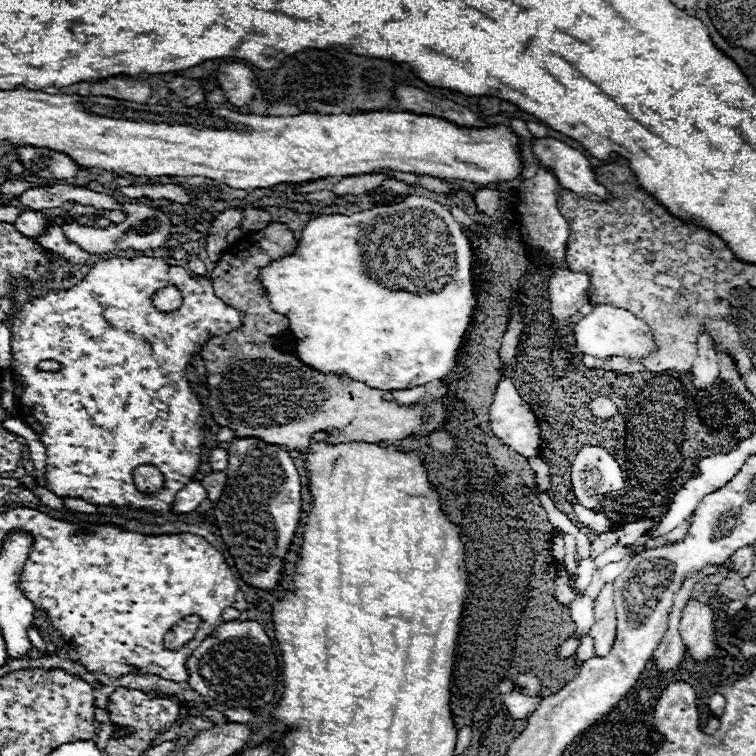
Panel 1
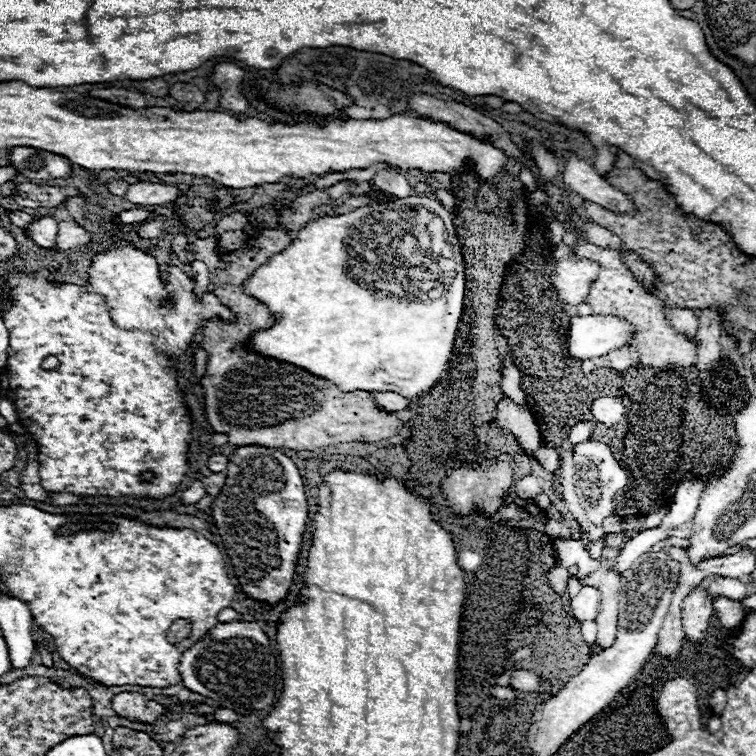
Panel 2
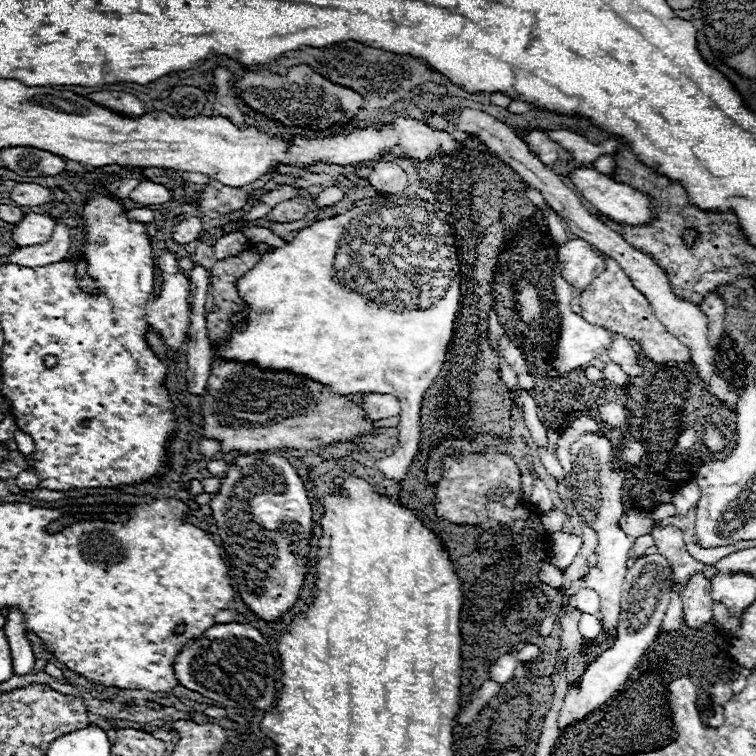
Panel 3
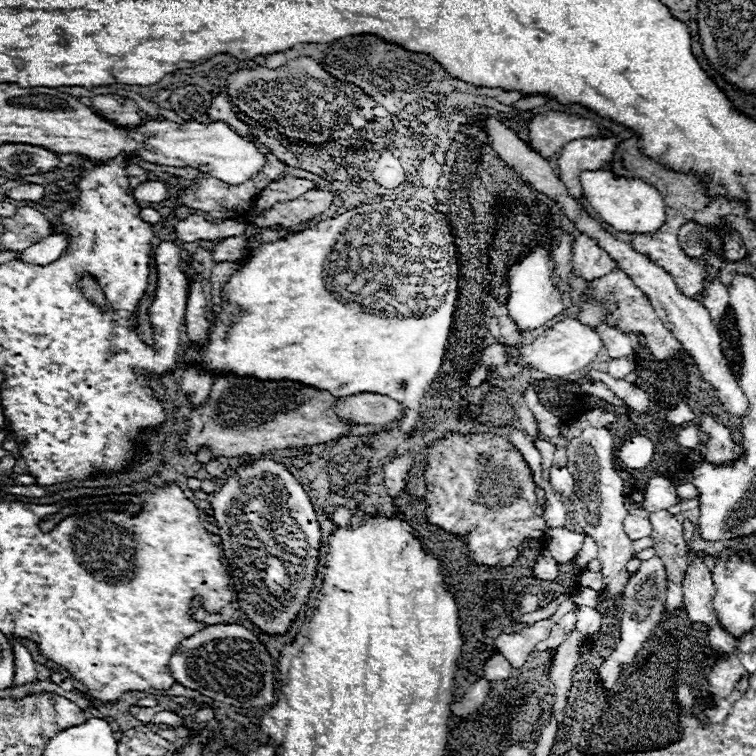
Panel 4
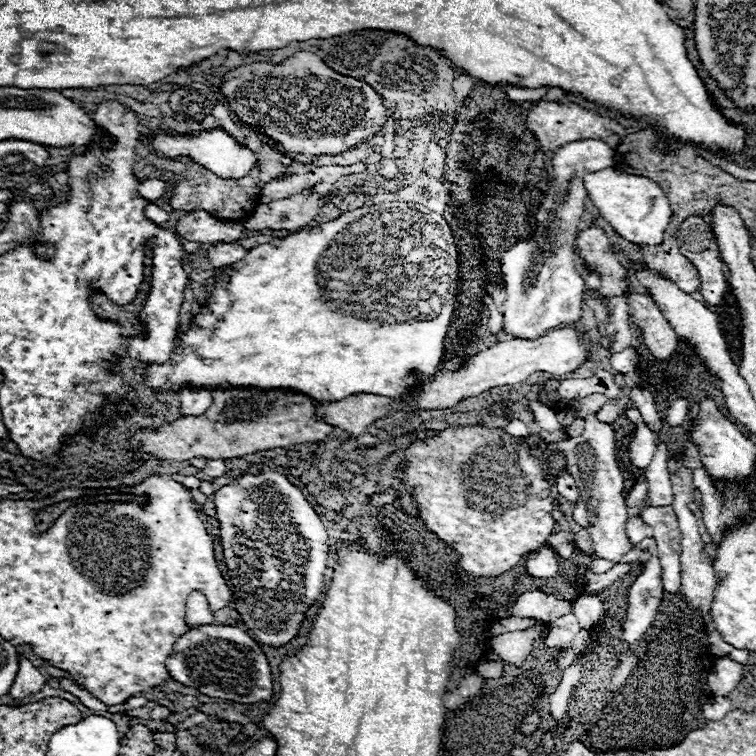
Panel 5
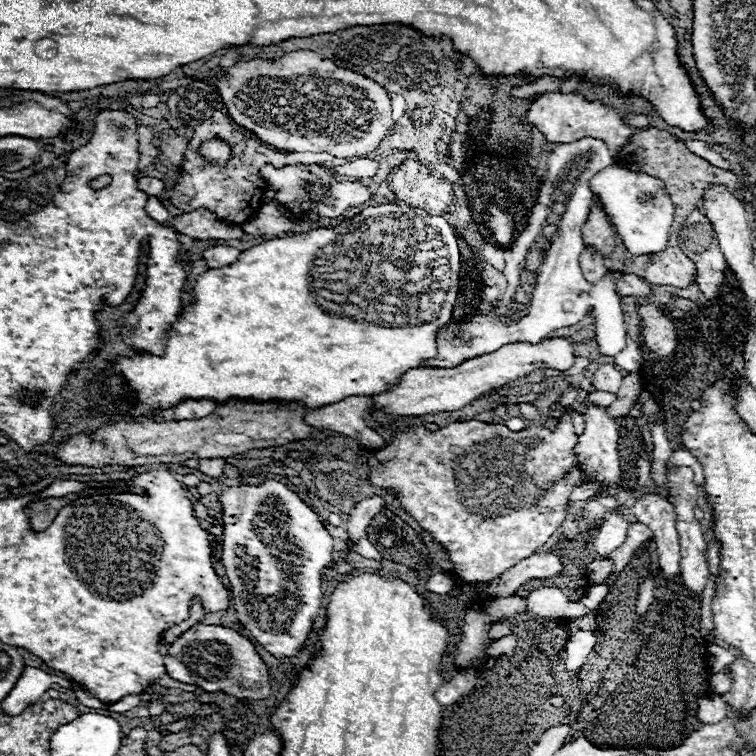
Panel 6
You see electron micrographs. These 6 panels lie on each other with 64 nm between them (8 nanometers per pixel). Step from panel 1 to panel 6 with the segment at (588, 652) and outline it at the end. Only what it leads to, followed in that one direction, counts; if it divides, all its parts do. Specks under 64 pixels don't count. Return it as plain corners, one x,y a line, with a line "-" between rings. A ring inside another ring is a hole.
592,586
592,588
588,588
586,596
580,602
586,604
588,608
592,608
592,610
598,610
604,594
606,594
606,586

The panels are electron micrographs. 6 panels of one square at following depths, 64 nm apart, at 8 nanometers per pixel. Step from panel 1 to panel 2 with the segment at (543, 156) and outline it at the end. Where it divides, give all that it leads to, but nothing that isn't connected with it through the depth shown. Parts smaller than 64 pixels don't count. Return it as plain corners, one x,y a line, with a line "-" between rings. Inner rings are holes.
574,154
566,156
566,170
562,174
562,182
584,200
590,200
606,210
614,210
618,214
634,214
636,204
622,190
610,186
596,170

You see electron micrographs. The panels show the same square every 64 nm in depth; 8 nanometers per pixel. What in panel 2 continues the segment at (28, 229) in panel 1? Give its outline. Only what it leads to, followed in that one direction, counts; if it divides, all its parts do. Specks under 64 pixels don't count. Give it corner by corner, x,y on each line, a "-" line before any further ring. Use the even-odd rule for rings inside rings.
6,210
6,216
18,228
26,228
32,222
32,218
34,218
34,216
30,216
30,214
22,212
22,210

